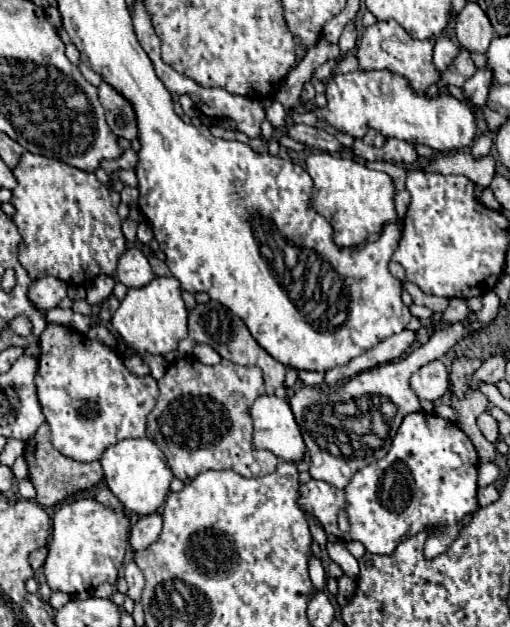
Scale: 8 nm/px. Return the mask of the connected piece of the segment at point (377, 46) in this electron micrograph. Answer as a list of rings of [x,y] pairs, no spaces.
[[[378,21],[372,27],[364,29],[356,55],[358,55],[362,71],[390,69],[390,71],[400,73],[406,79],[410,79],[412,87],[416,91],[424,93],[432,83],[436,83],[440,79],[440,73],[436,71],[436,67],[432,67],[432,47],[434,45],[430,41],[412,39],[396,21]]]

